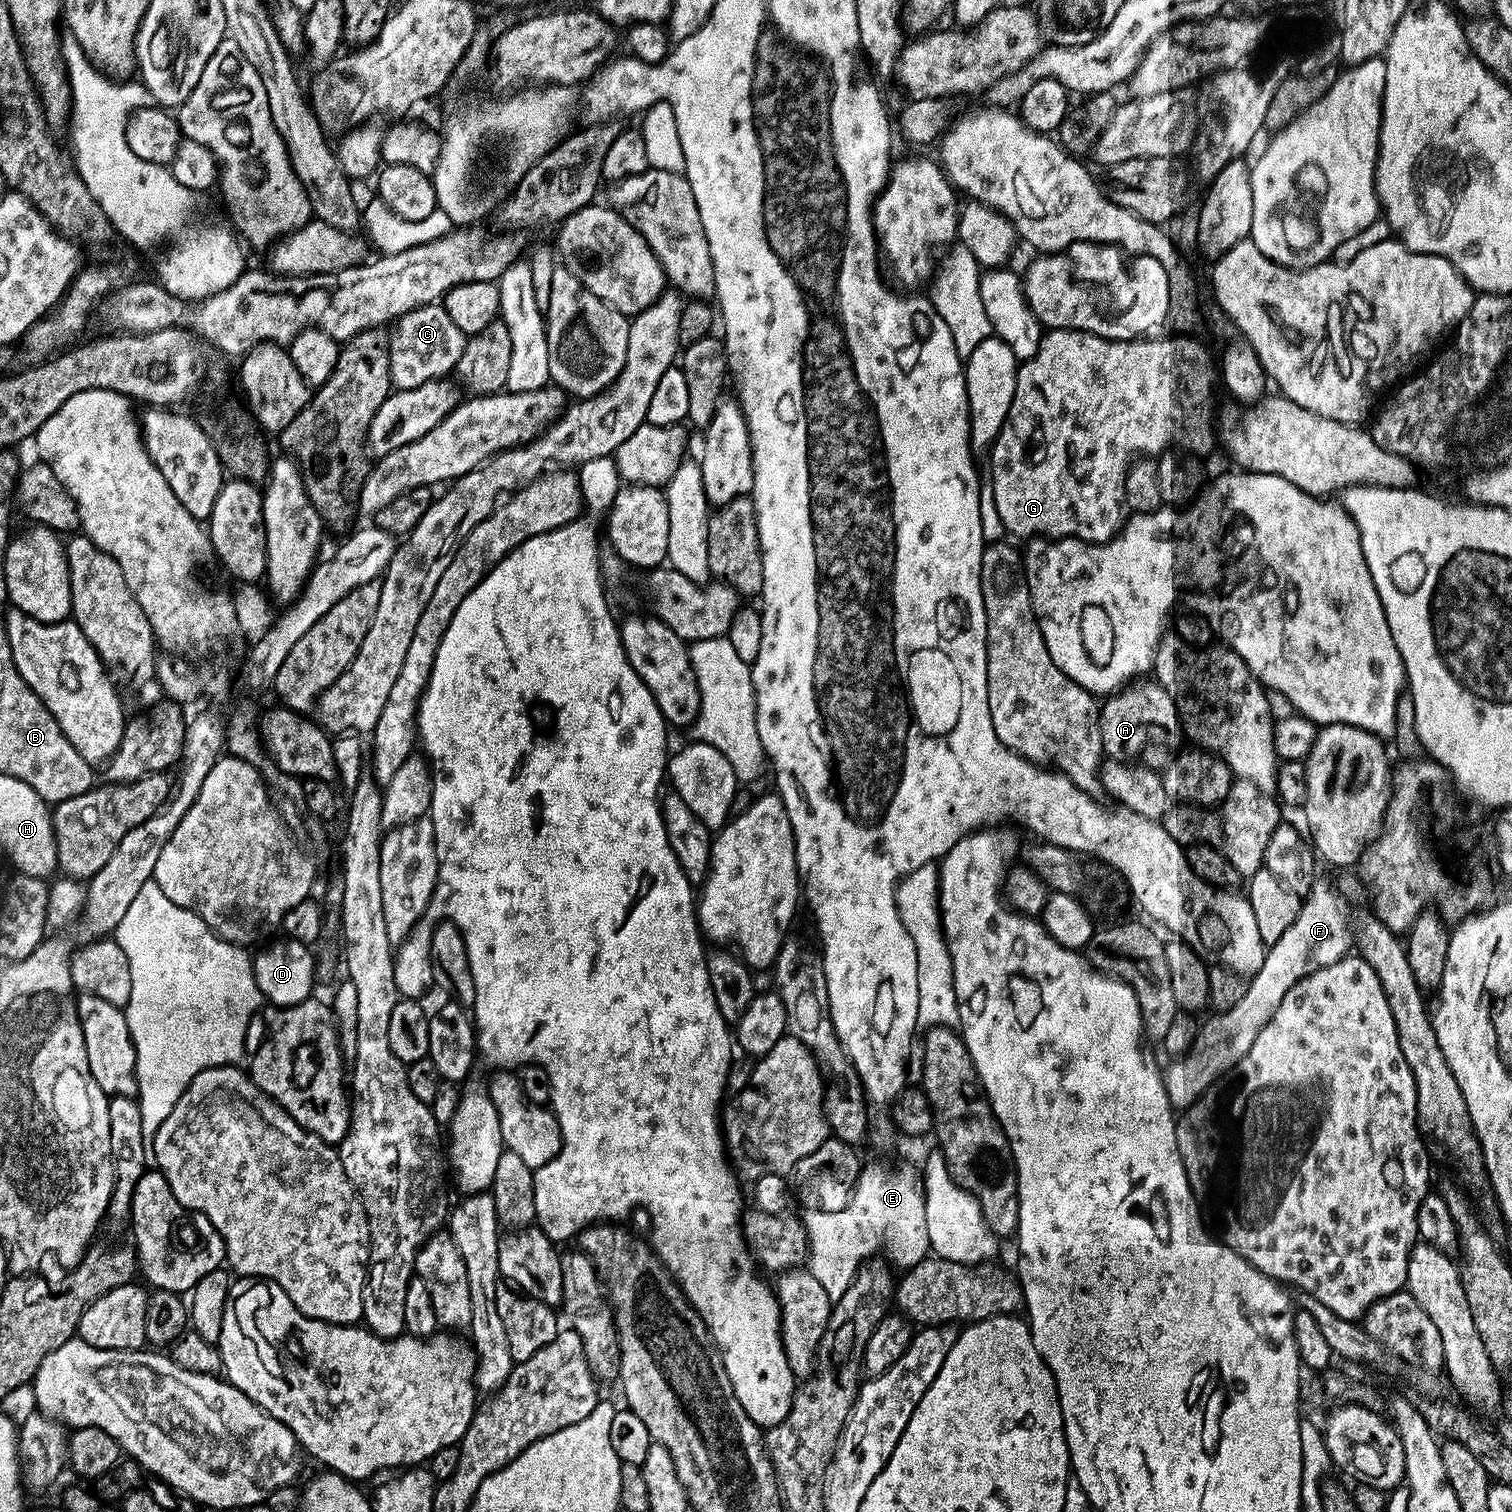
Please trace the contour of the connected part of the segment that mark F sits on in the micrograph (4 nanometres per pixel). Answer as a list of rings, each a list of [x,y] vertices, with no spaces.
[[[1324,878],[1317,879],[1310,893],[1303,897],[1300,913],[1290,930],[1278,938],[1278,942],[1267,945],[1262,966],[1247,981],[1244,997],[1234,1002],[1230,1010],[1216,1012],[1208,1021],[1199,1025],[1192,1048],[1185,1056],[1173,1059],[1169,1068],[1163,1069],[1166,1094],[1173,1109],[1187,1110],[1219,1076],[1239,1065],[1240,1059],[1254,1046],[1254,1038],[1270,1022],[1274,1010],[1286,998],[1286,990],[1302,978],[1322,970],[1322,966],[1334,966],[1354,948],[1354,924],[1348,920],[1348,904],[1340,892]]]

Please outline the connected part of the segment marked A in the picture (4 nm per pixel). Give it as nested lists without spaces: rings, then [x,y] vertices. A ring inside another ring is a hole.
[[[1137,678],[1100,704],[1100,733],[1107,759],[1135,762],[1145,768],[1167,768],[1182,748],[1180,711],[1174,706],[1174,698],[1152,678]]]

